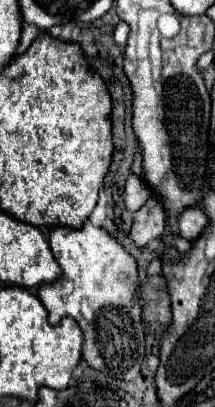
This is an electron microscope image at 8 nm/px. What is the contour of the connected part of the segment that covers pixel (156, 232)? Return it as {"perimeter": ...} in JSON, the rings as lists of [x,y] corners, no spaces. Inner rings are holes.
{"perimeter":[[[152,193],[146,205],[134,213],[134,225],[130,231],[134,243],[138,247],[146,247],[148,241],[160,237],[166,231],[166,219],[166,207],[162,207],[156,193]]]}

